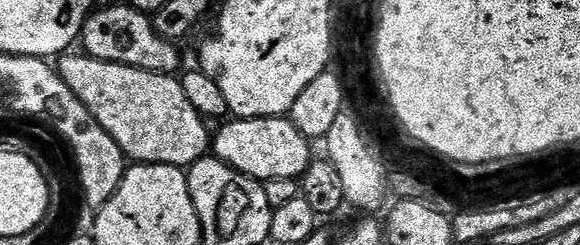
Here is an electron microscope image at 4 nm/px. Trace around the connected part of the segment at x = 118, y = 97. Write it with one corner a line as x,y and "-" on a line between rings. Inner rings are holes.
67,51
57,58
58,76
88,107
100,127
116,139
131,162
189,167
207,156
212,145
211,130
206,130
207,122
188,103
188,95
184,95
177,76
108,63
82,51
74,52

